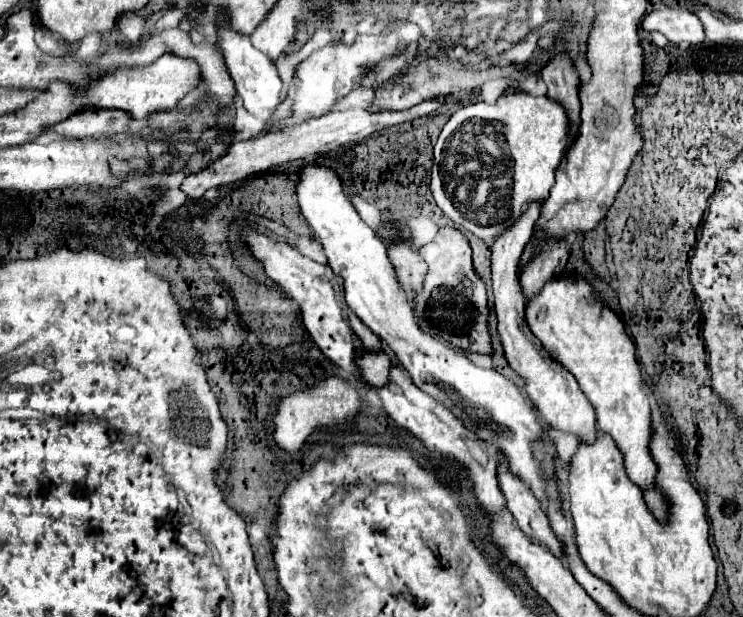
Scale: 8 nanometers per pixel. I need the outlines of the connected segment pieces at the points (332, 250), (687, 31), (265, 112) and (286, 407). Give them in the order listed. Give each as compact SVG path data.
M316 162L304 164L296 192L306 222L312 226L314 236L324 246L330 268L344 280L346 302L352 312L356 312L356 316L372 332L382 336L388 350L392 350L400 364L408 368L410 376L416 380L416 386L424 388L424 392L430 396L436 396L436 400L448 404L464 426L472 428L480 440L490 444L490 448L492 444L496 444L496 448L504 448L504 452L508 452L512 472L526 480L526 484L532 484L532 492L536 492L536 498L544 502L544 478L540 476L540 464L536 464L530 446L530 442L540 438L544 430L538 422L536 408L524 400L512 380L496 370L476 366L462 352L448 348L416 326L414 312L402 284L396 278L394 266L386 256L384 242L362 222L356 208L342 192L340 178L330 168Z
M672 8L654 10L646 14L642 28L646 32L660 32L674 44L680 42L700 44L706 38L702 22L698 20L696 14L688 10L672 10Z
M226 12L216 14L216 36L218 36L218 46L224 54L230 78L234 80L236 94L242 98L244 108L250 114L254 114L256 118L260 118L264 124L270 124L274 120L274 108L276 108L276 104L280 104L280 94L282 94L282 82L278 78L274 62L270 60L268 54L264 54L252 46L248 34L236 32L232 28Z
M326 378L318 382L310 390L294 392L288 398L284 398L278 404L278 410L274 414L274 440L278 446L282 446L288 452L298 452L306 438L318 428L318 426L334 426L346 420L352 420L356 412L360 410L360 394L356 392L354 384L342 380L342 378Z

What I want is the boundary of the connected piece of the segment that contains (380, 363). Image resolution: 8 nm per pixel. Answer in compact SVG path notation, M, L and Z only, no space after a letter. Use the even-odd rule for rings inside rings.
M384 352L384 356L360 356L360 368L364 368L364 380L368 384L386 384L388 380L388 360L394 354Z

